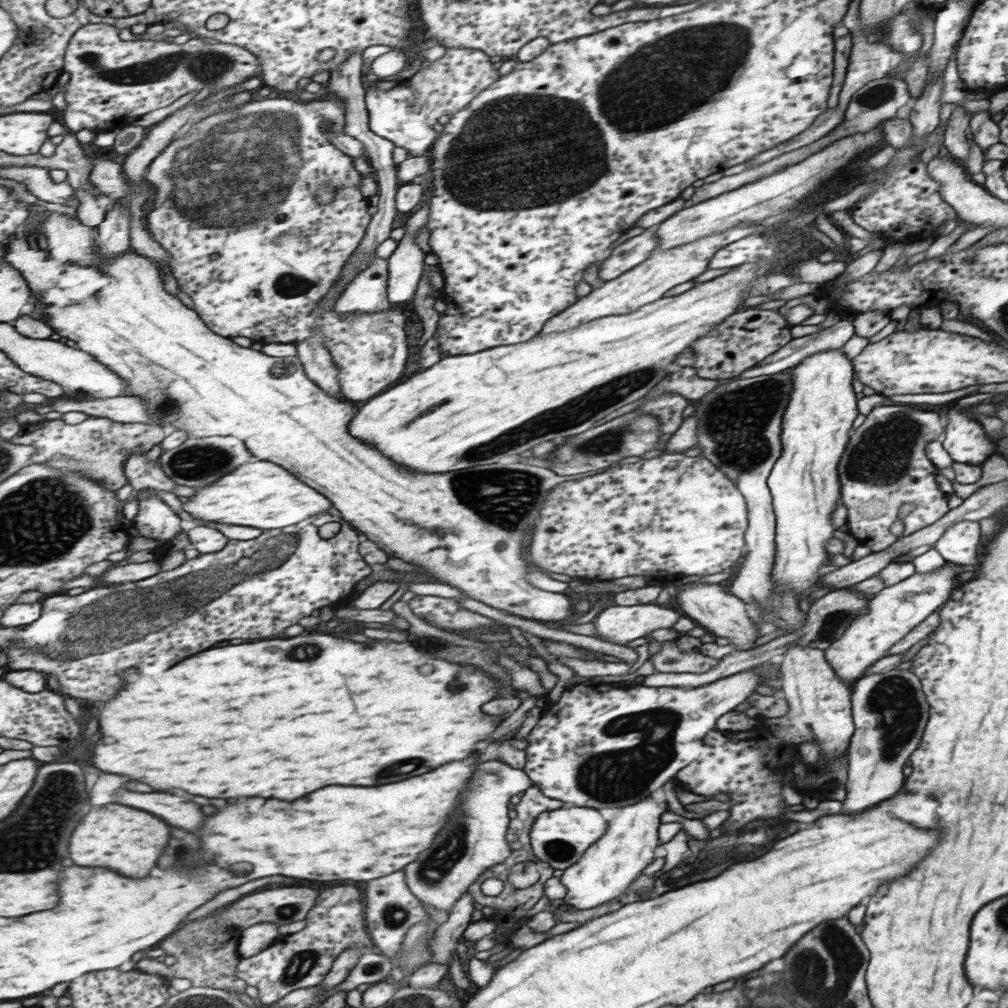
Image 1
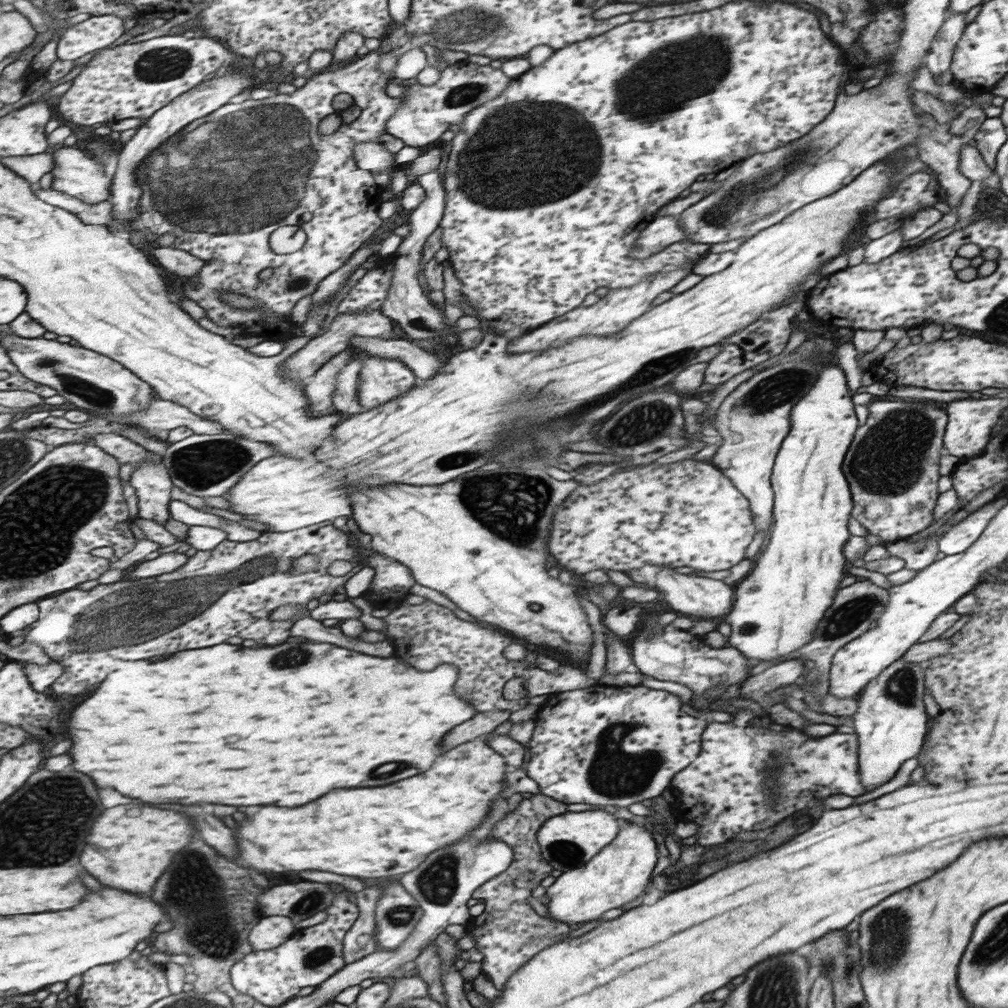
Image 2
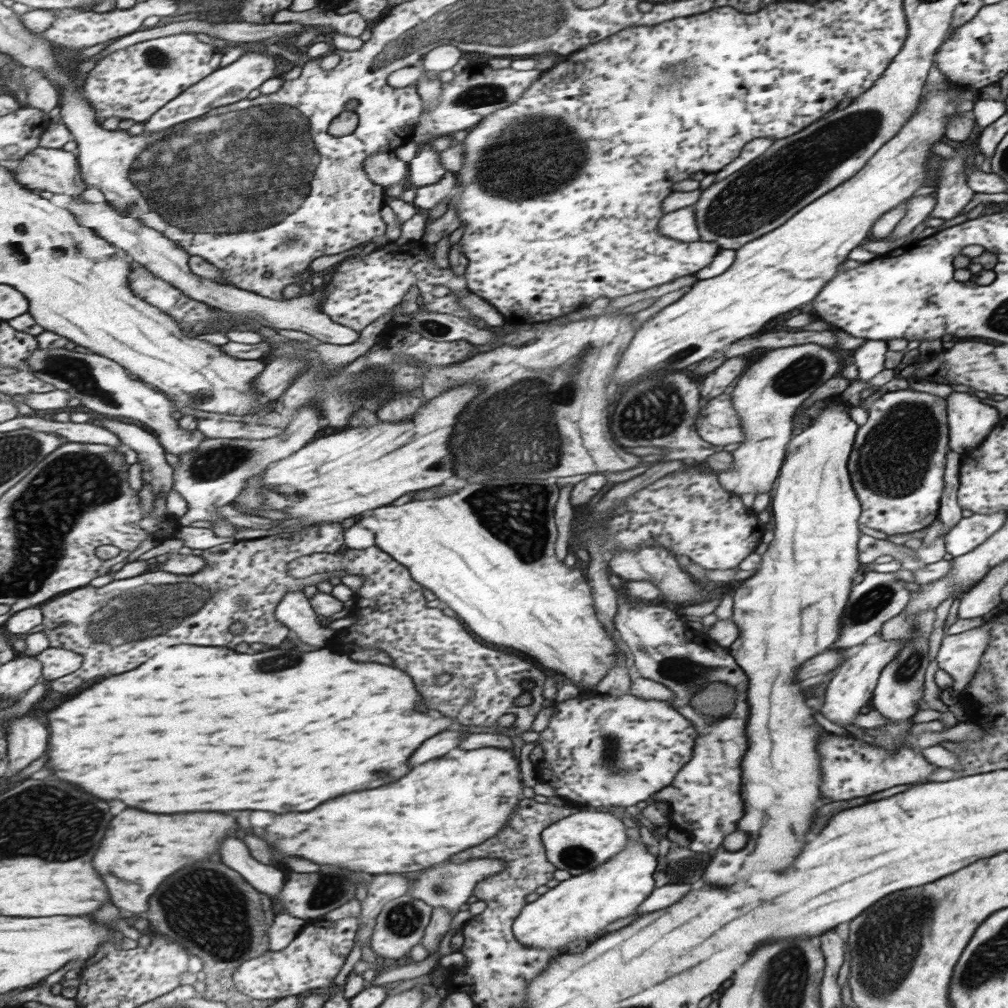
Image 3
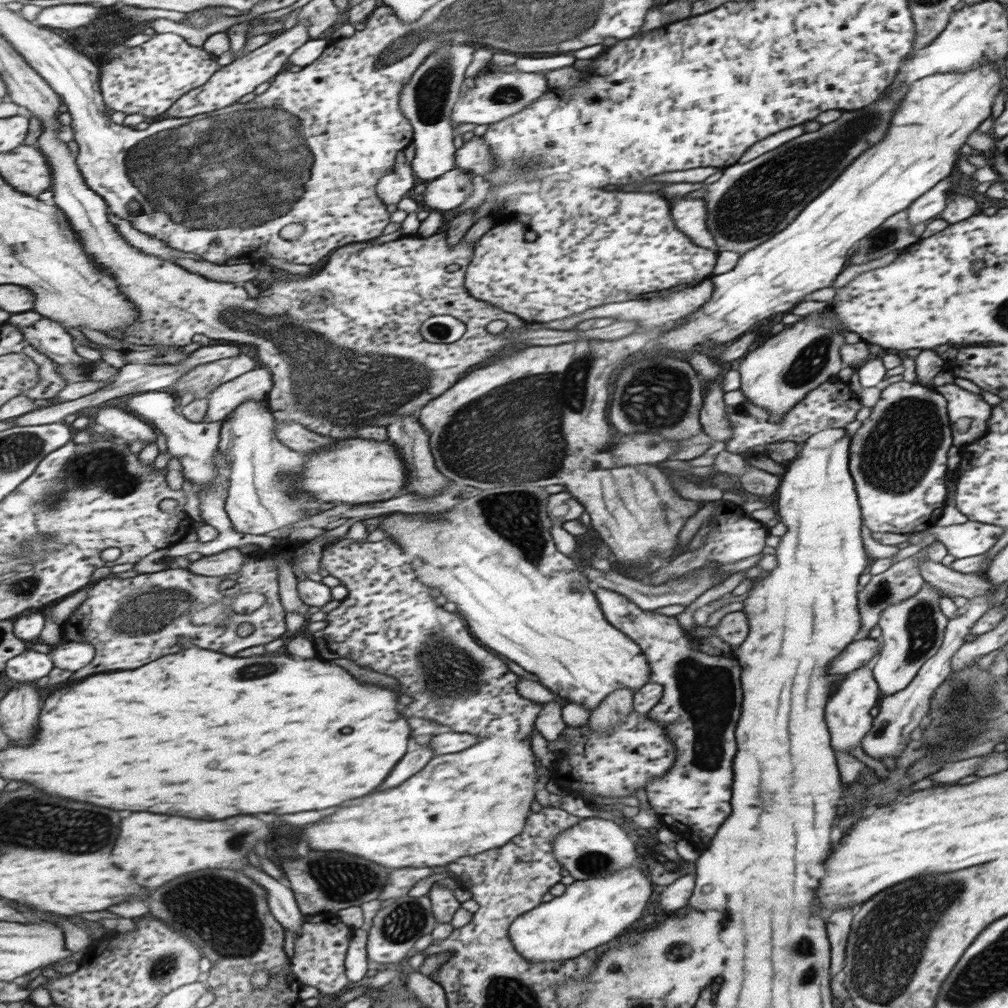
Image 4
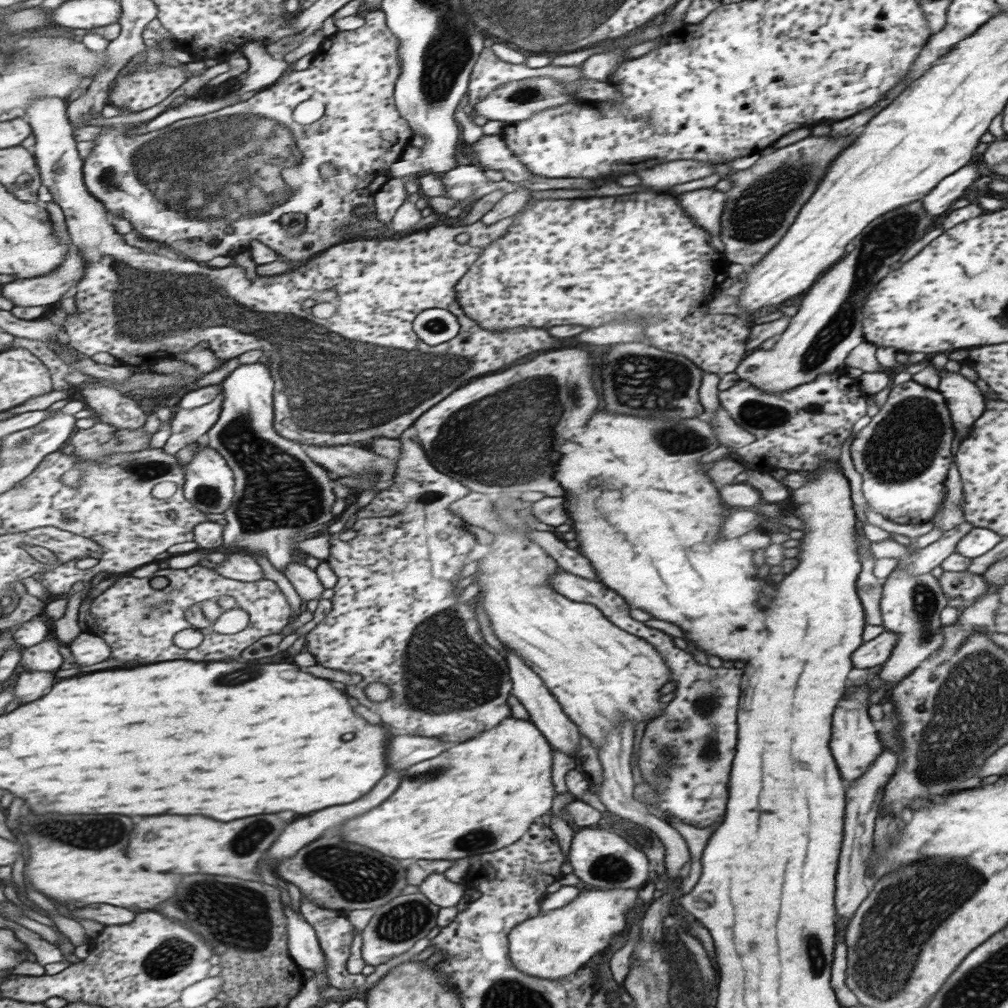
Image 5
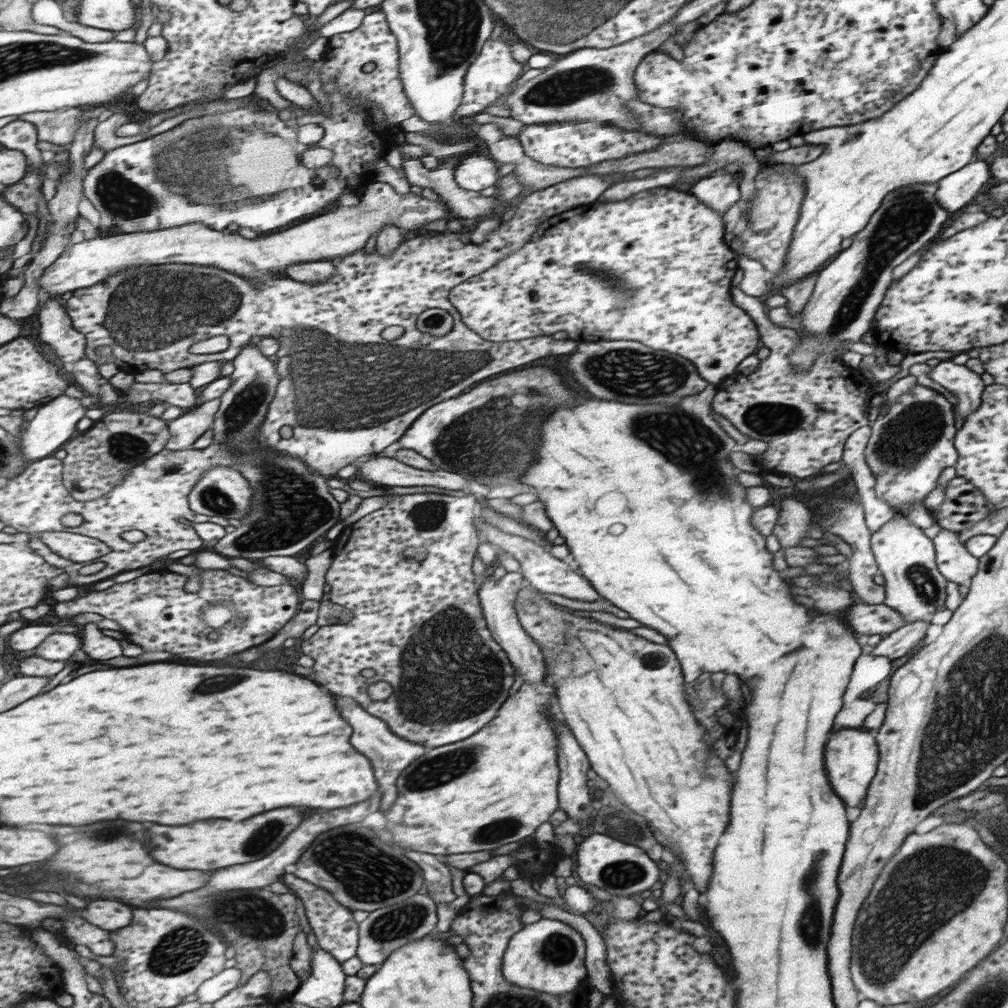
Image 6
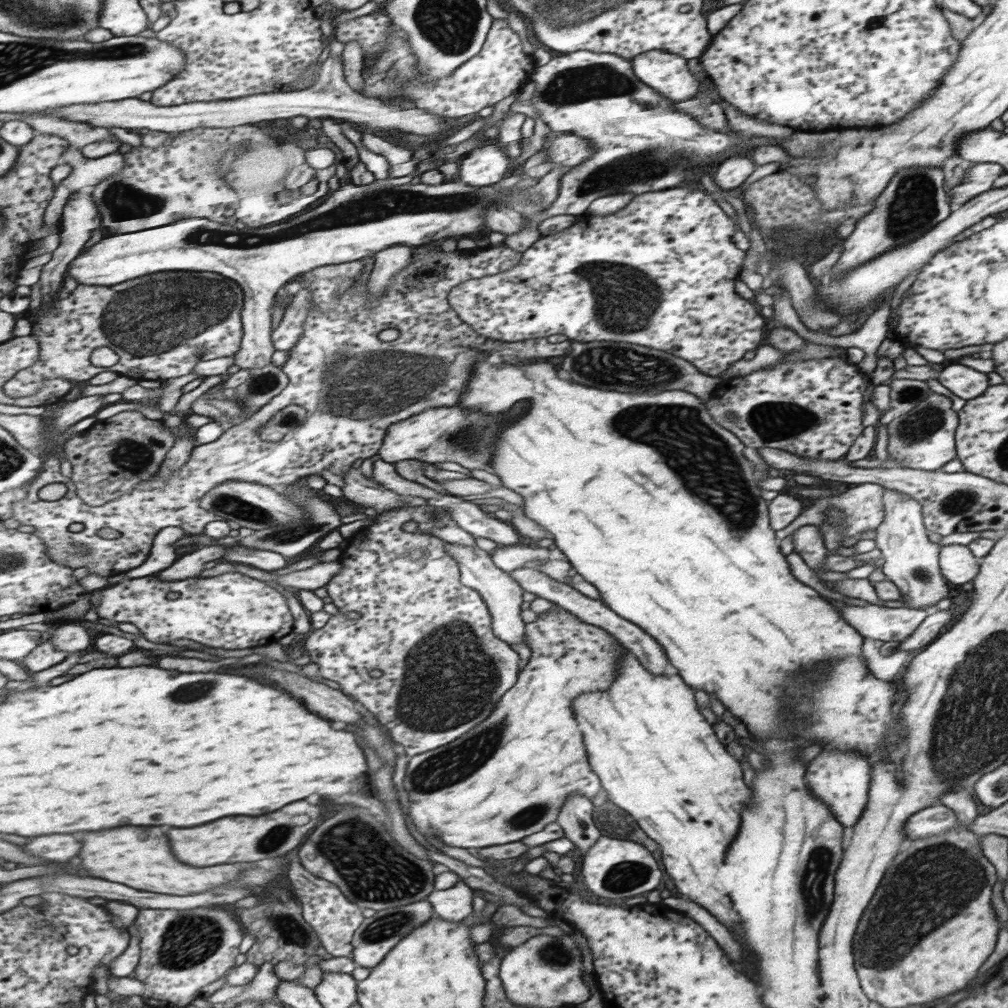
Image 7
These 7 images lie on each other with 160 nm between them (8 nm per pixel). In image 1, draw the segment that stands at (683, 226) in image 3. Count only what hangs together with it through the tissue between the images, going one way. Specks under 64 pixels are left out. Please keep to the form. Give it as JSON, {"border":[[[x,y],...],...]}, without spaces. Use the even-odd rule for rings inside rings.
{"border":[[[655,228],[636,231],[614,248],[612,255],[604,260],[602,267],[598,269],[599,280],[603,283],[615,279],[643,262],[653,250],[657,250],[658,238],[653,229]]]}

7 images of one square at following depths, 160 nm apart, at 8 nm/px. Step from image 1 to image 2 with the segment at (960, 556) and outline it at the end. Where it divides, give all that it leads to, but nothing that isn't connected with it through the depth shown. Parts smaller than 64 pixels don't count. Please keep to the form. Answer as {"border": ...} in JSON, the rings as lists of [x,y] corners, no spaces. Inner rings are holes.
{"border":[[[987,503],[976,512],[969,514],[959,524],[947,529],[938,539],[938,552],[942,556],[951,556],[965,550],[972,542],[975,542],[975,539],[985,529],[987,522],[995,516],[1000,507],[999,503]]]}

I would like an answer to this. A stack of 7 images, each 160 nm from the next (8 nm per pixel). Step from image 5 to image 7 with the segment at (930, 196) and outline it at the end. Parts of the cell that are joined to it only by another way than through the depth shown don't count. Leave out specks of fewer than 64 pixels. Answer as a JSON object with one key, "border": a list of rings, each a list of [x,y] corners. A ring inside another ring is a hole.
{"border":[[[974,163],[973,168],[966,170],[965,178],[961,179],[961,183],[956,184],[950,188],[950,192],[947,192],[950,196],[950,204],[961,205],[967,198],[973,198],[991,189],[995,179],[1001,177],[1004,171],[1004,168],[997,163]]]}

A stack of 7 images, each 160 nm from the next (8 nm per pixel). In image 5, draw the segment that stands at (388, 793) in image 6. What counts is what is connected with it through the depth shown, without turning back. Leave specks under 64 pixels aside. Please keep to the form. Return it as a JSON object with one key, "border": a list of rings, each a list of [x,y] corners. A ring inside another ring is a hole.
{"border":[[[393,736],[389,742],[389,766],[393,770],[405,770],[423,760],[435,758],[449,750],[455,743],[427,736]]]}

